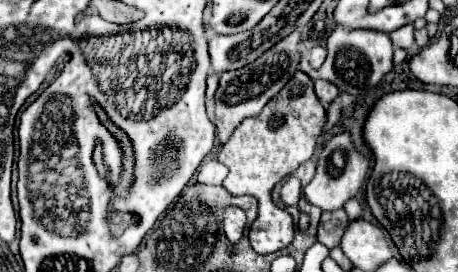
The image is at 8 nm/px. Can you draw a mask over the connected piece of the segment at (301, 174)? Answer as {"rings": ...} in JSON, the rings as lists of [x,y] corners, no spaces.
{"rings":[[[308,160],[306,164],[302,164],[302,166],[300,166],[300,168],[294,172],[294,176],[296,176],[296,178],[300,178],[302,186],[306,186],[306,184],[312,180],[314,172],[316,172],[316,164],[314,164],[312,160]]]}

